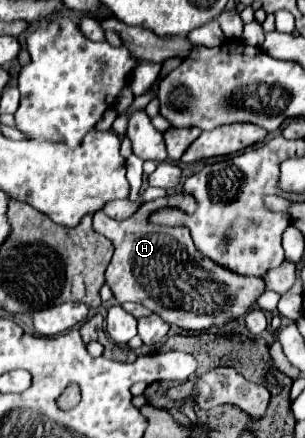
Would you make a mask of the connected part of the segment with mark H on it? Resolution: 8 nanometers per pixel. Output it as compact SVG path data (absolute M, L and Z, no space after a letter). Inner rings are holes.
M183 193L155 199L143 203L135 215L123 221L115 221L103 211L93 215L93 229L99 235L105 235L115 247L105 279L117 301L143 303L167 323L187 331L225 327L231 319L247 313L255 299L265 291L263 281L259 277L241 277L203 257L195 249L187 227L151 223L149 215L163 207L175 207L191 215L195 211L195 199Z

